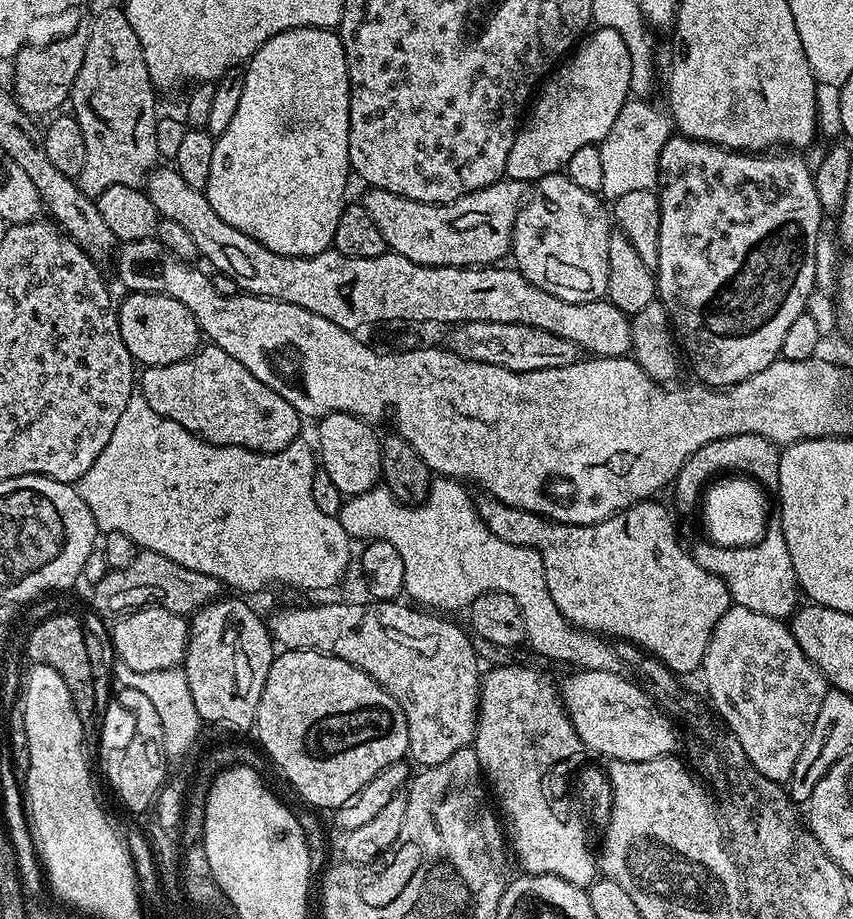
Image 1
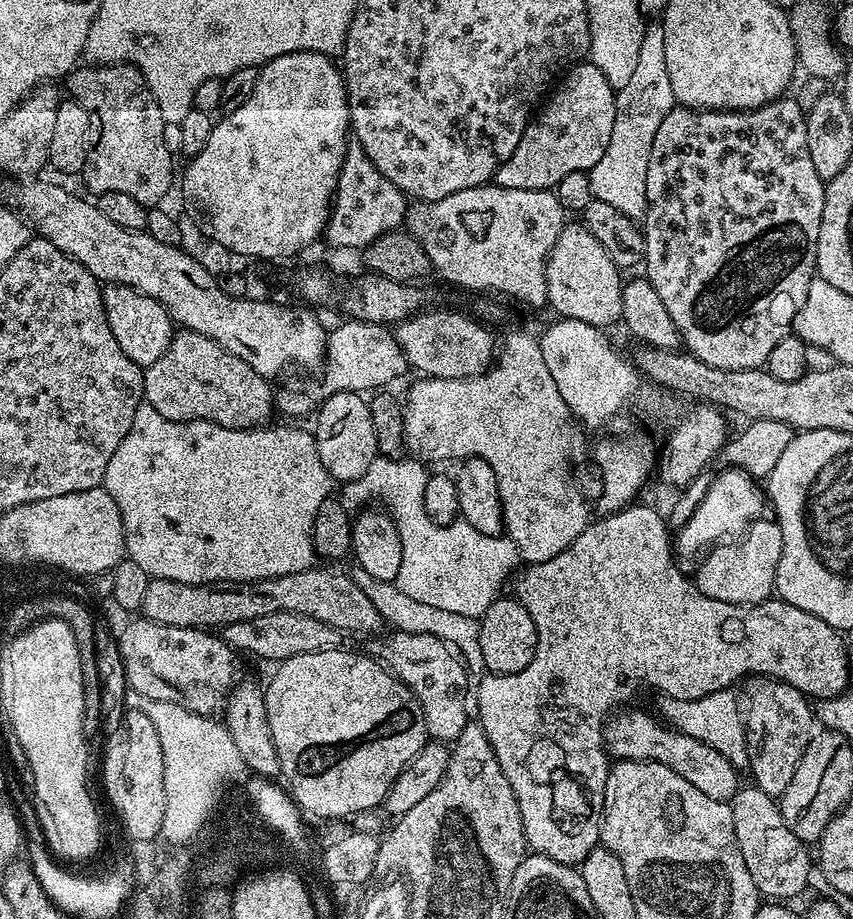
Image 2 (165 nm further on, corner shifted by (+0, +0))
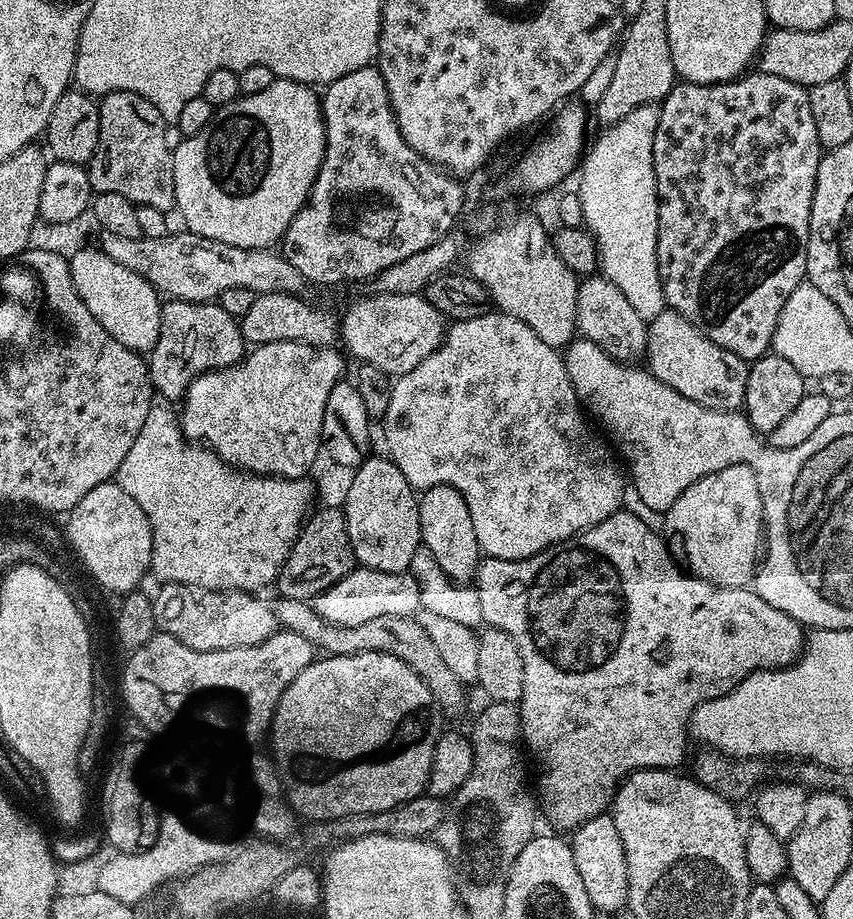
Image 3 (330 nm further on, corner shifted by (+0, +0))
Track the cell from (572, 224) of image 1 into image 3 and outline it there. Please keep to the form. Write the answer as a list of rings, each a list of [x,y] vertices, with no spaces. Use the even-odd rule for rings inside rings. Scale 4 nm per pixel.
[[[593,274],[580,280],[578,306],[576,307],[576,331],[583,339],[594,342],[603,352],[621,362],[636,362],[648,350],[648,325],[630,306],[626,294],[614,286],[602,274]]]

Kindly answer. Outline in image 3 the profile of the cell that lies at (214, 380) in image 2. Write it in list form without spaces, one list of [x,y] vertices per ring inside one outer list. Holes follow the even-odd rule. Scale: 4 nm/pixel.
[[[169,299],[160,309],[160,333],[148,360],[152,387],[168,400],[183,401],[188,388],[203,372],[228,368],[243,360],[246,341],[240,333],[240,321],[226,314],[218,302]]]

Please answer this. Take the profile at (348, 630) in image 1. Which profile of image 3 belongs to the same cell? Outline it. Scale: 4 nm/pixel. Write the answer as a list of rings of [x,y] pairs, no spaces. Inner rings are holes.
[[[161,583],[160,589],[152,596],[152,609],[156,619],[156,627],[165,636],[178,638],[190,650],[234,650],[242,646],[258,646],[266,642],[278,631],[278,621],[271,603],[259,600],[259,595],[250,592],[219,592],[218,590],[206,590],[195,588],[189,584]]]

